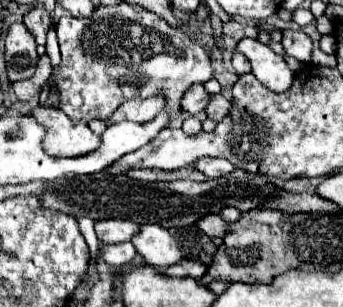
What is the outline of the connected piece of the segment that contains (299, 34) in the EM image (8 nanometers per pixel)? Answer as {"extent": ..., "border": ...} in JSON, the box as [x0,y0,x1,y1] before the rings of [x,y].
{"extent":[282,31,312,63],"border":[[[282,31],[282,45],[288,55],[296,57],[300,63],[310,63],[312,57],[312,41],[304,31]]]}

